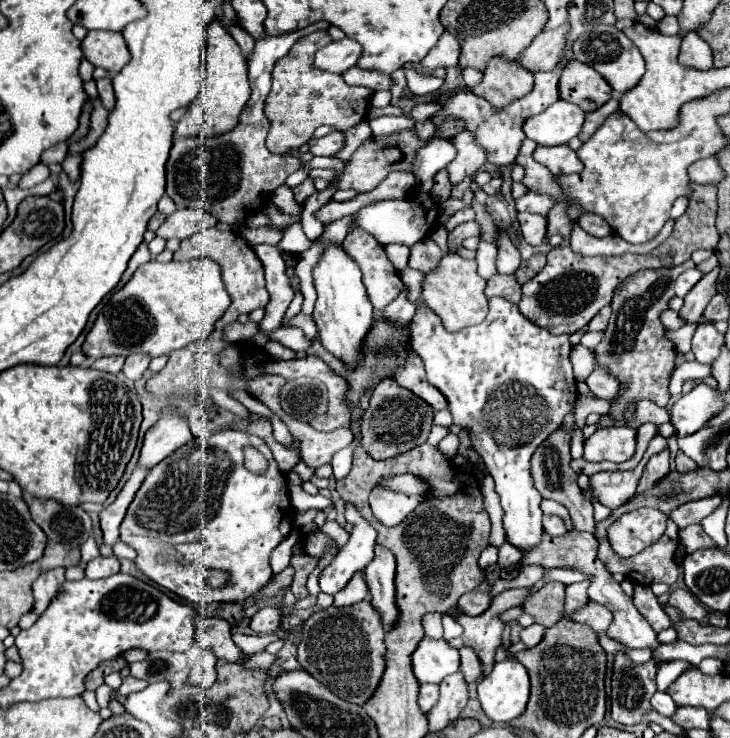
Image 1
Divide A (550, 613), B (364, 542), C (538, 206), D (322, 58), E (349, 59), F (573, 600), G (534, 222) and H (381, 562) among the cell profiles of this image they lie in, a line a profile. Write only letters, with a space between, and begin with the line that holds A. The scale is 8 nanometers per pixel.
A
B
C
D E
F
G
H

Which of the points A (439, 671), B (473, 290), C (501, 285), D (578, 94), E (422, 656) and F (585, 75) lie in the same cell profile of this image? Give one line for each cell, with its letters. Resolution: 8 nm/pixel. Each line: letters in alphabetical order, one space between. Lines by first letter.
A E
B
C
D F

